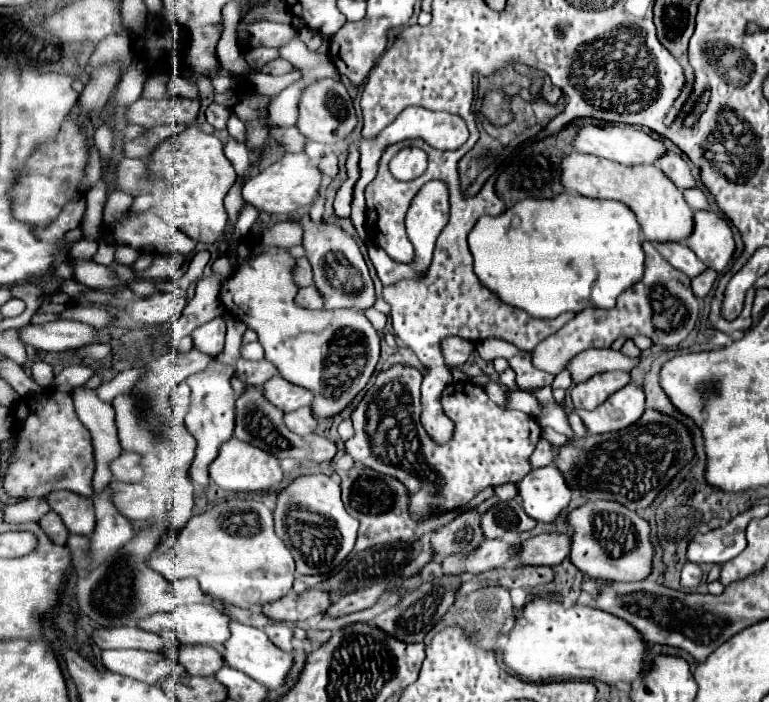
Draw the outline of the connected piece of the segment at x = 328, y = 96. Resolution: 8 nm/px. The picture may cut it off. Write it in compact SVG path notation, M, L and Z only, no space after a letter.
M318 81L316 85L308 87L300 99L300 119L296 127L302 135L306 135L312 141L332 145L338 141L344 141L356 127L358 117L356 109L352 105L352 97L348 95L346 87L340 81Z

